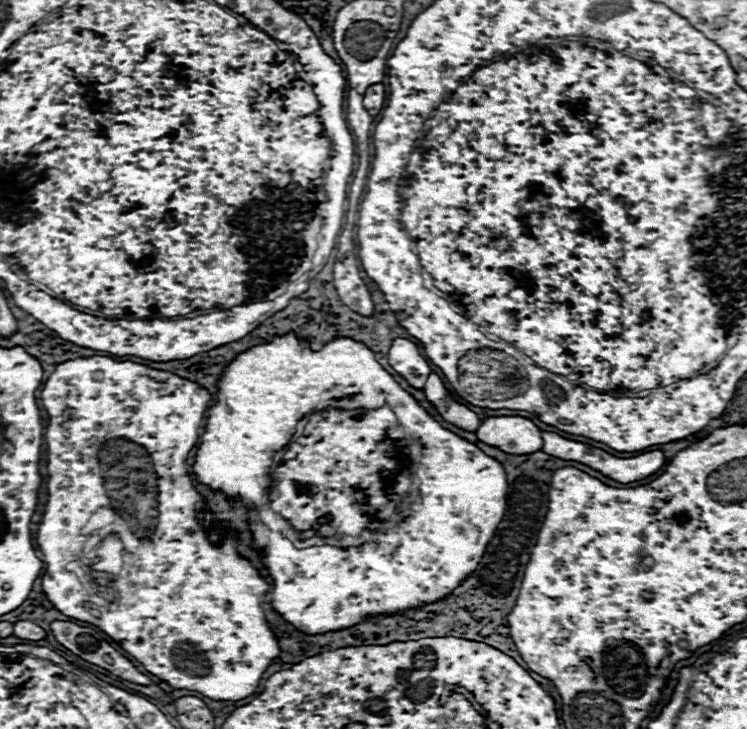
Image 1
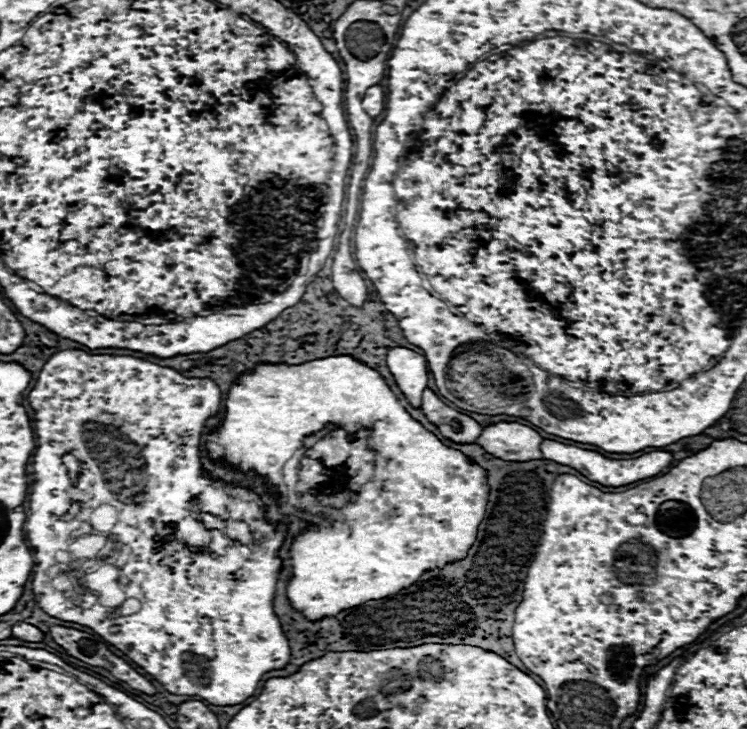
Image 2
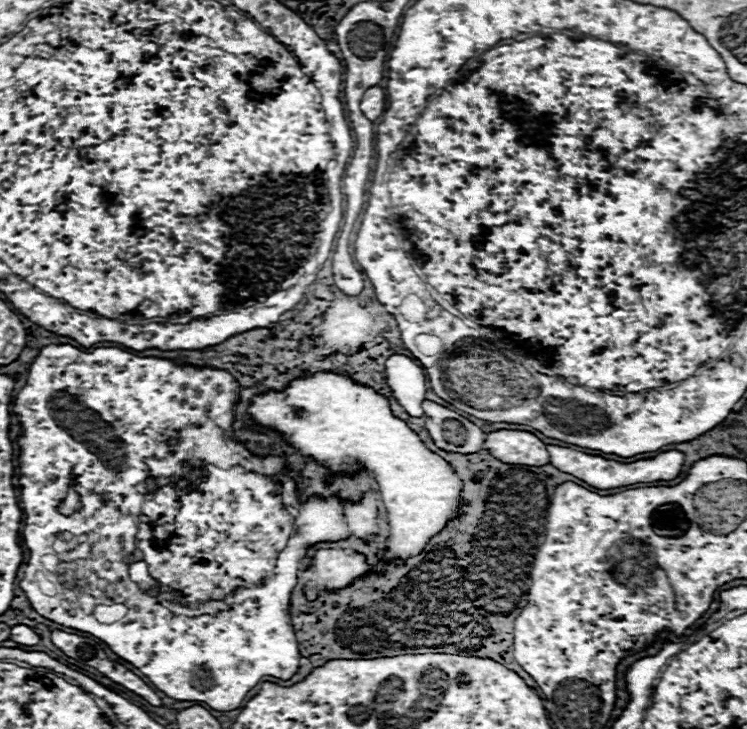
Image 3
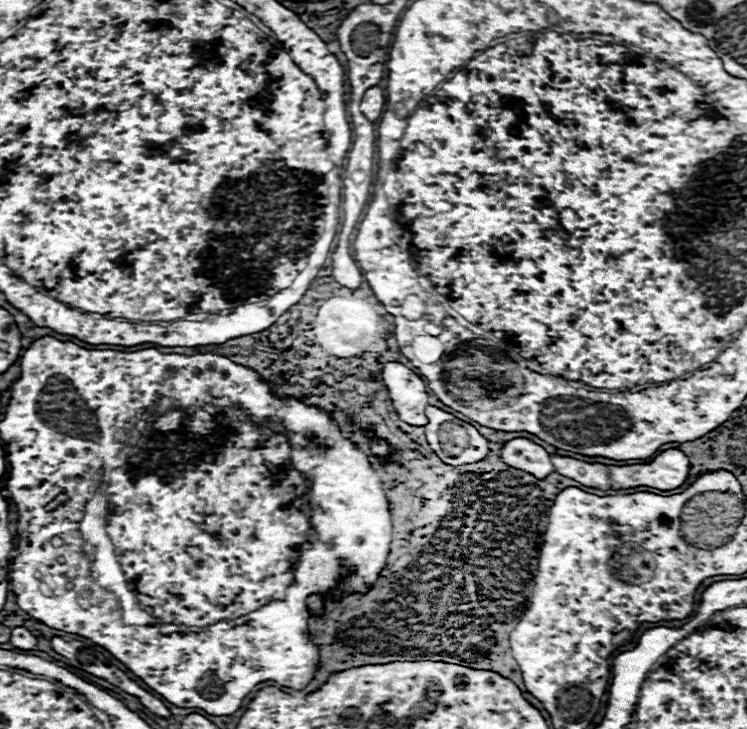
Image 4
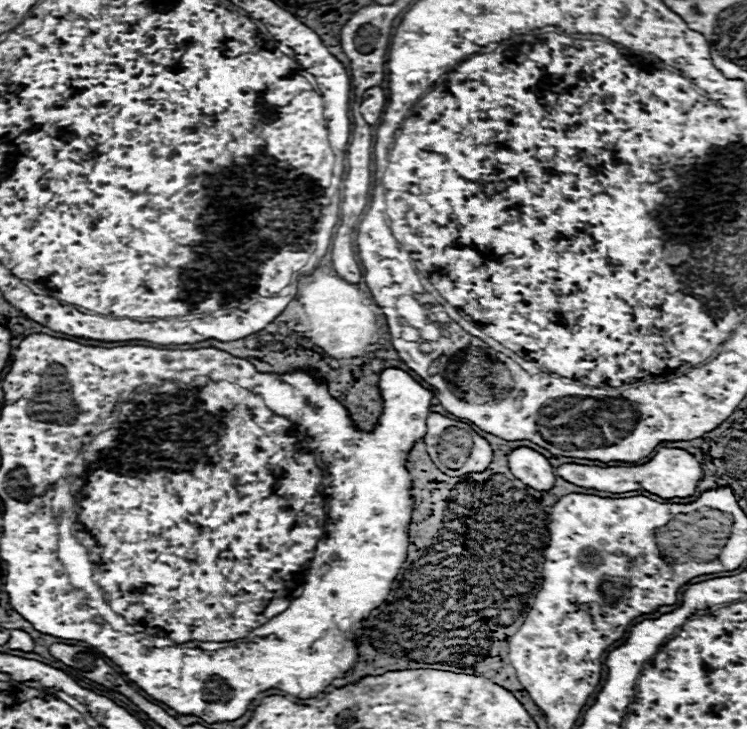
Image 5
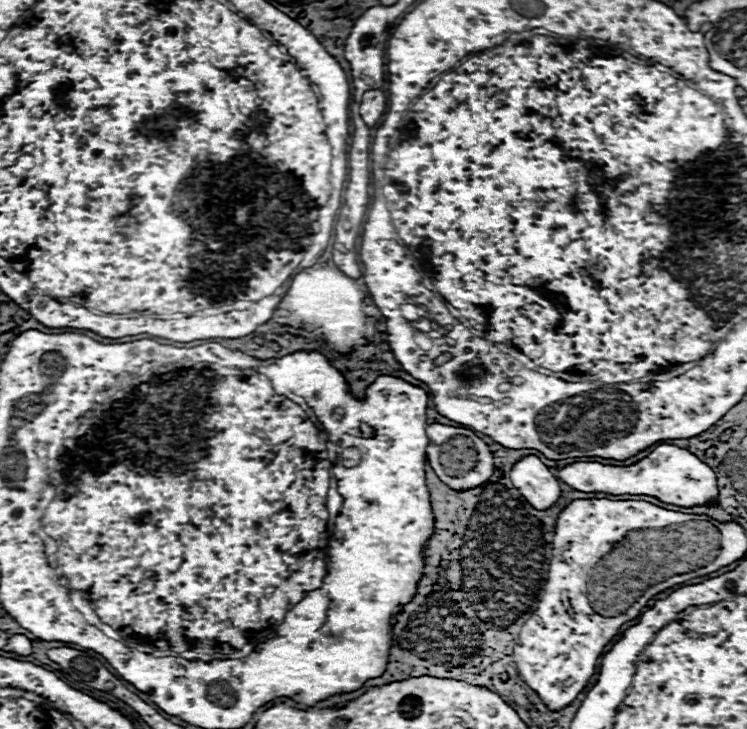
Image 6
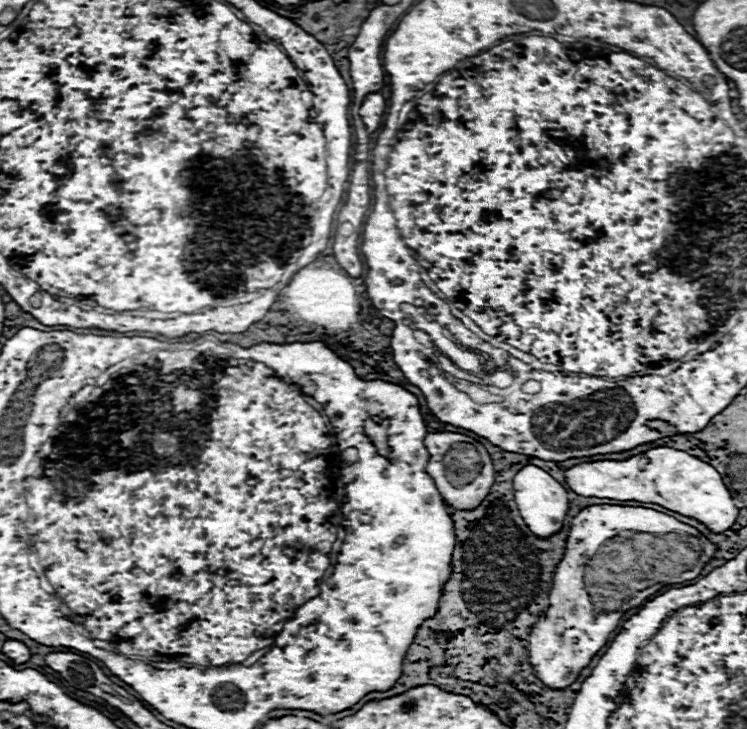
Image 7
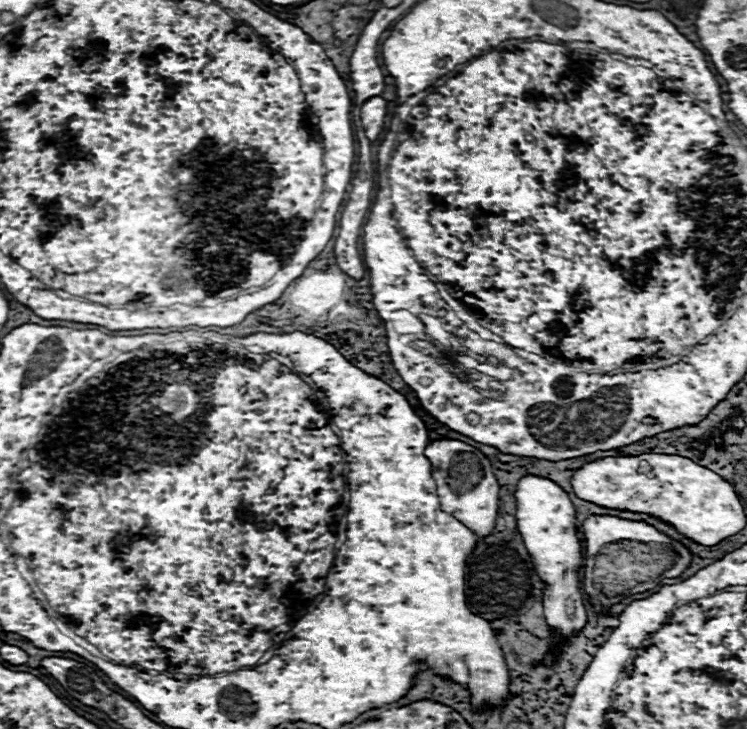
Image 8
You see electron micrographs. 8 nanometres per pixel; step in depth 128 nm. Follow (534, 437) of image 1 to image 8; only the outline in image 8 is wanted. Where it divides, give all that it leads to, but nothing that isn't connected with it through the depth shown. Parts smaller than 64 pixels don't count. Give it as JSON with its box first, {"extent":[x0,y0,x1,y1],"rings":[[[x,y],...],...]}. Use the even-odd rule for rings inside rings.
{"extent":[516,476,588,640],"rings":[[[524,476],[516,486],[516,522],[530,560],[534,562],[534,570],[546,584],[542,598],[546,624],[558,632],[558,640],[570,638],[574,632],[578,634],[586,626],[588,614],[578,578],[582,566],[582,546],[576,532],[576,510],[568,494],[548,478]]]}

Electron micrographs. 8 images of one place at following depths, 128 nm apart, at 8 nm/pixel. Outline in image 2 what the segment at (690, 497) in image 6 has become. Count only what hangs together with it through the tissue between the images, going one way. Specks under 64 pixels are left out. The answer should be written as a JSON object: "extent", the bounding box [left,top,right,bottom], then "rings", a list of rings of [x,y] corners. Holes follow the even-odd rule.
{"extent":[542,440,672,486],"rings":[[[544,440],[542,442],[542,456],[546,460],[570,466],[574,470],[578,470],[580,474],[584,474],[586,478],[590,478],[592,482],[598,482],[602,486],[626,486],[644,478],[652,478],[658,476],[664,468],[668,468],[672,464],[672,454],[670,452],[650,452],[650,454],[642,454],[640,458],[632,458],[632,460],[610,460],[598,452],[592,450],[582,450],[576,446],[566,446],[560,444],[556,440]]]}

